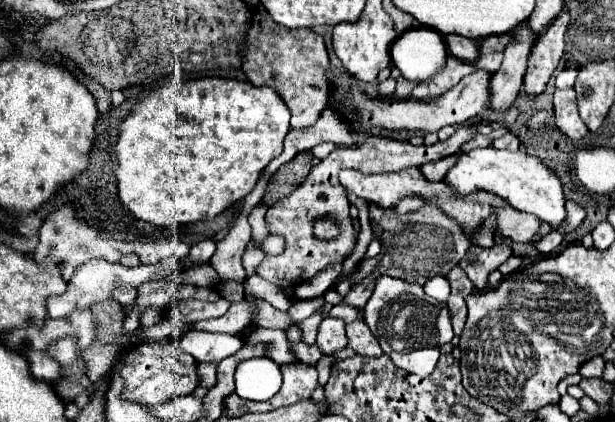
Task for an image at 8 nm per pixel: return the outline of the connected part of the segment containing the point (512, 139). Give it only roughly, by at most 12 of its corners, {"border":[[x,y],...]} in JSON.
{"border":[[508,134],[496,138],[492,146],[498,150],[520,150],[520,140],[516,134]]}

